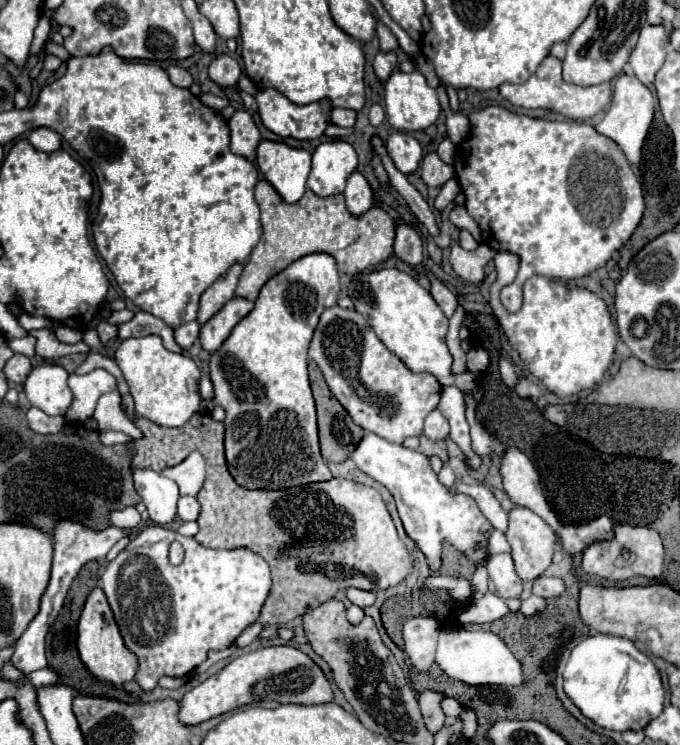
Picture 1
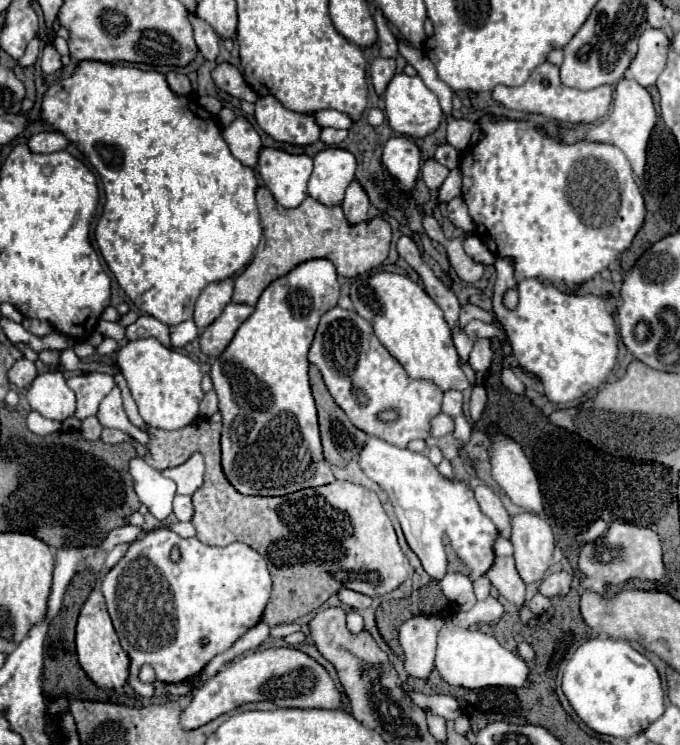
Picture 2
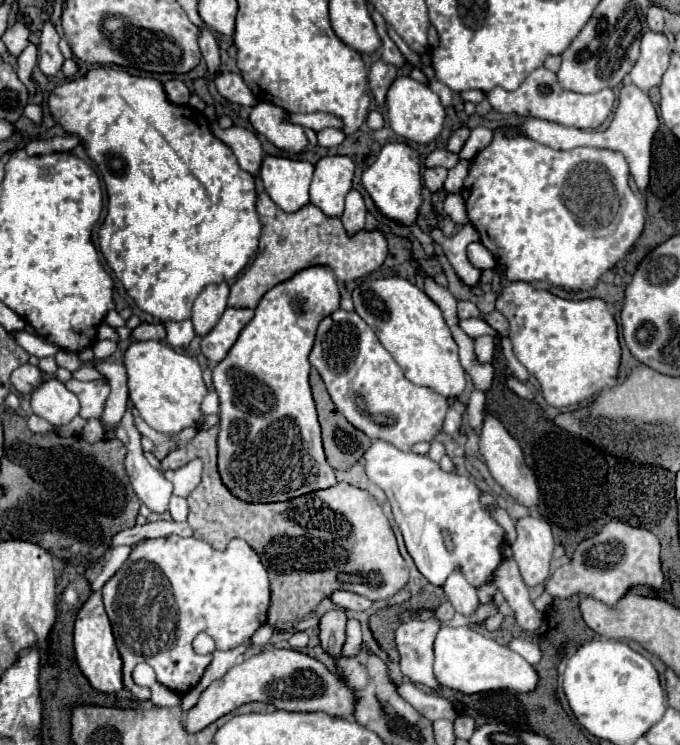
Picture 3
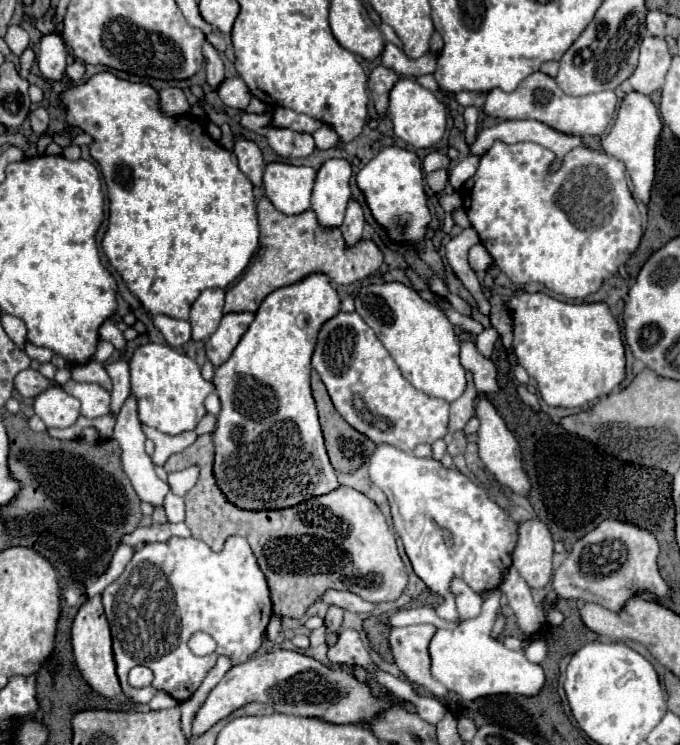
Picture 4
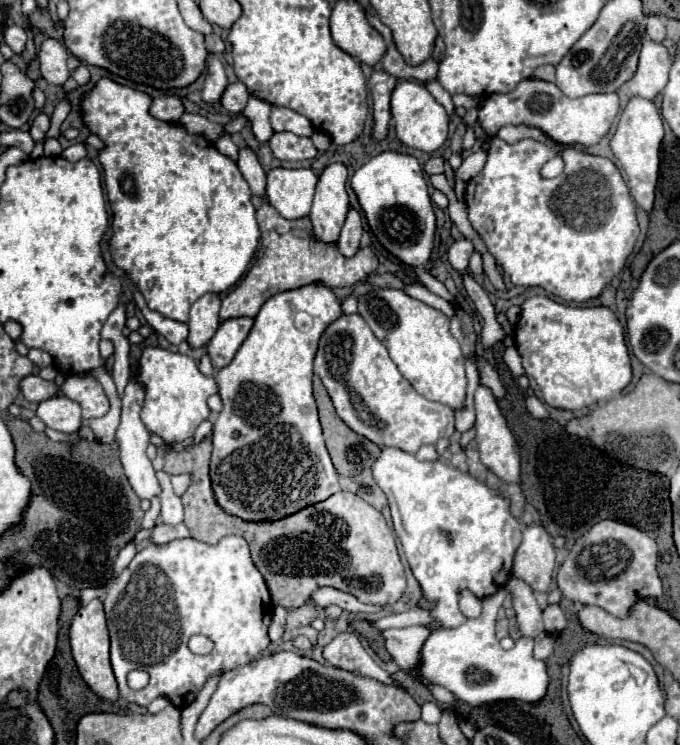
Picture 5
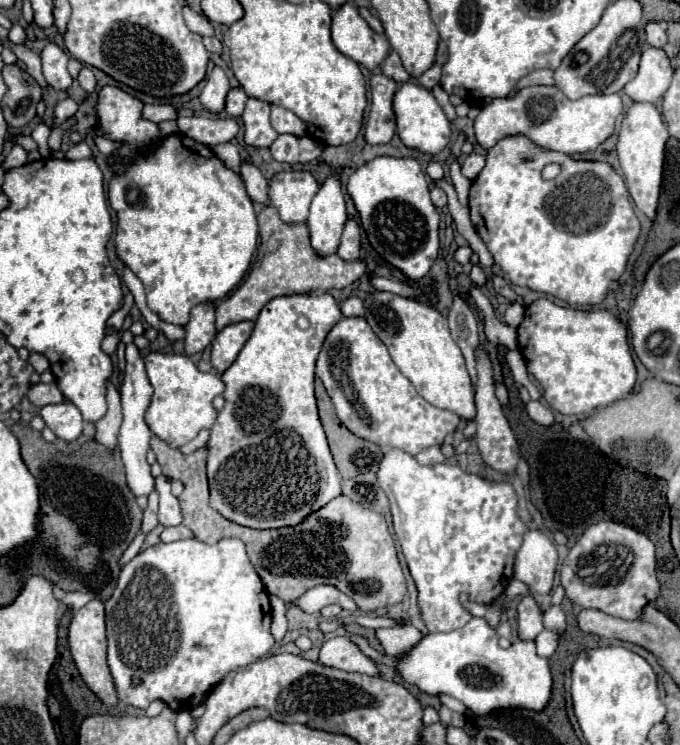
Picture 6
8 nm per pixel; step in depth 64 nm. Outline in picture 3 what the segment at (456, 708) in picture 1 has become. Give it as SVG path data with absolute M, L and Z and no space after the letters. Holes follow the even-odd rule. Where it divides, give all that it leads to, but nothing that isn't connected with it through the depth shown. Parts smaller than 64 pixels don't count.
M394 682L394 686L396 686L398 694L408 704L412 704L430 722L436 722L440 718L448 718L448 720L454 720L456 718L456 712L452 708L452 702L450 700L446 700L446 698L442 698L438 694L424 694L412 682L400 682L400 684Z

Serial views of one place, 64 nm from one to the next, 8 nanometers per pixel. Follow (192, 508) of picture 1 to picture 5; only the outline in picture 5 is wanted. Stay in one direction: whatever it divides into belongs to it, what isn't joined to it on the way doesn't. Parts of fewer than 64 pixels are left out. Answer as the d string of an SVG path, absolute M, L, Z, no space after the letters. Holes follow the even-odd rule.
M158 472L158 482L162 486L162 492L160 492L160 504L162 504L160 516L162 516L162 522L164 524L172 524L172 526L180 524L182 522L182 502L172 492L170 476L166 472Z

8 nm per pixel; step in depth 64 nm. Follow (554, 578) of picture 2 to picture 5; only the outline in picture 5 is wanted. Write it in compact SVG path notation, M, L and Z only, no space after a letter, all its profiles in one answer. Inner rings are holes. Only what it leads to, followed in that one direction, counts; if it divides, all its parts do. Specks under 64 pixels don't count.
M602 520L594 524L574 548L558 570L558 588L562 596L584 606L600 606L612 616L626 618L630 608L644 598L662 596L662 582L656 572L658 550L654 538L646 532L622 524L618 520Z

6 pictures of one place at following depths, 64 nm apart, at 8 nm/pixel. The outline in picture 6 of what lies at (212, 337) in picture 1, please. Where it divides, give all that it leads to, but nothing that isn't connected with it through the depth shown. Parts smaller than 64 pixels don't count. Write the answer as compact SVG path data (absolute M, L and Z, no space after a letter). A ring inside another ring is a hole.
M238 322L238 324L226 326L216 334L212 342L212 366L218 374L224 374L232 366L242 346L248 342L252 328L254 328L254 322Z

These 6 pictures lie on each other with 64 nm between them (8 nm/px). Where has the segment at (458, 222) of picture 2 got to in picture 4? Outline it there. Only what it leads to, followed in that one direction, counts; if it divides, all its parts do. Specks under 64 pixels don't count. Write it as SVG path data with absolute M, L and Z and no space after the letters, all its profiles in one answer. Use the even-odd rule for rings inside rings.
M442 194L442 196L438 196L438 204L440 204L446 212L452 212L452 210L460 204L460 196L458 196L458 194Z

